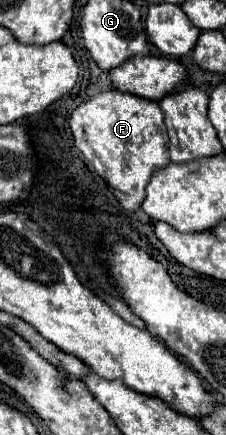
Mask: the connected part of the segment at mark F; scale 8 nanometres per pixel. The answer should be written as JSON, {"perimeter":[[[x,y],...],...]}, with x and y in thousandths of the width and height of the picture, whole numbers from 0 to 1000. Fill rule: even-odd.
{"perimeter":[[[478,207],[354,239],[310,267],[310,299],[336,340],[416,377],[425,395],[478,418],[487,441],[558,483],[611,483],[637,460],[646,423],[699,386],[752,377],[743,303],[726,257],[699,234],[593,216]]]}

